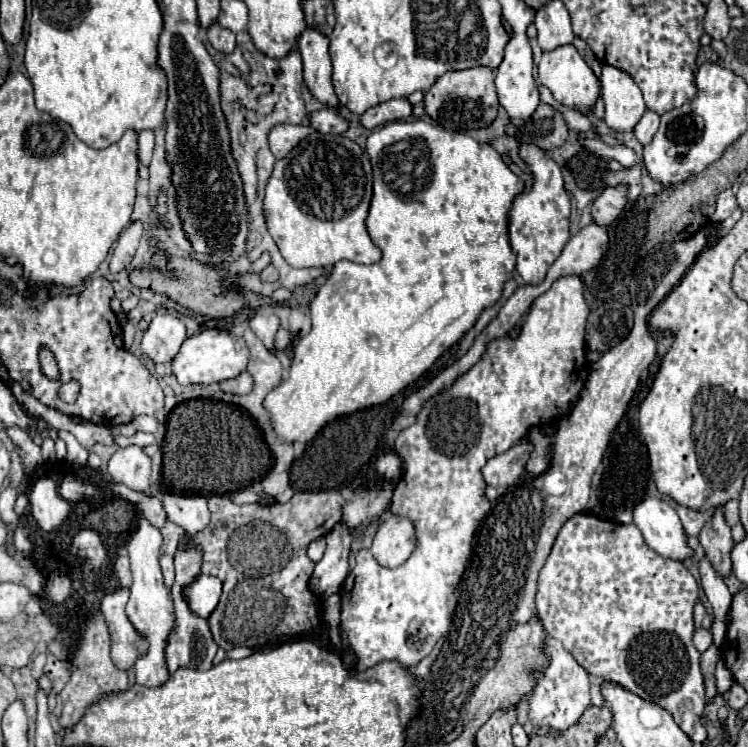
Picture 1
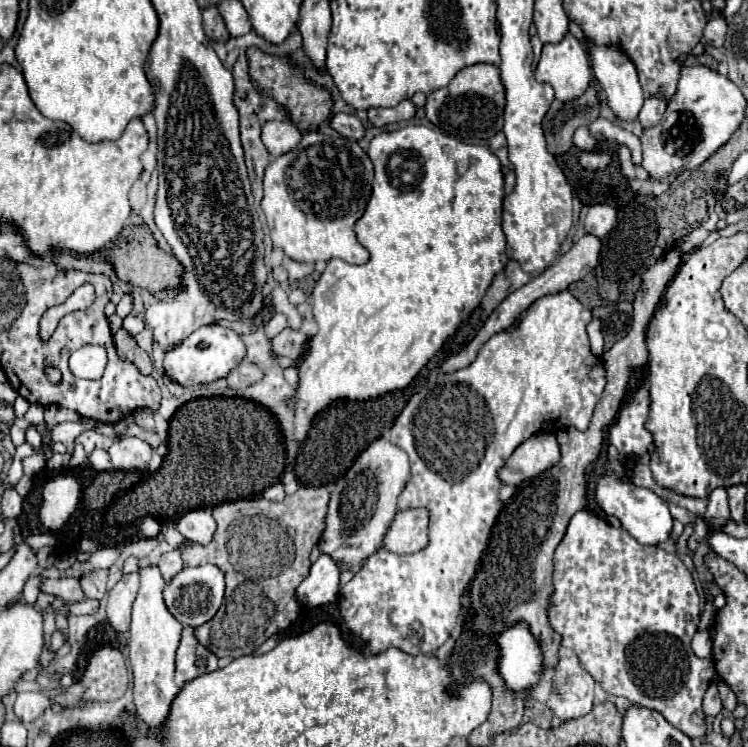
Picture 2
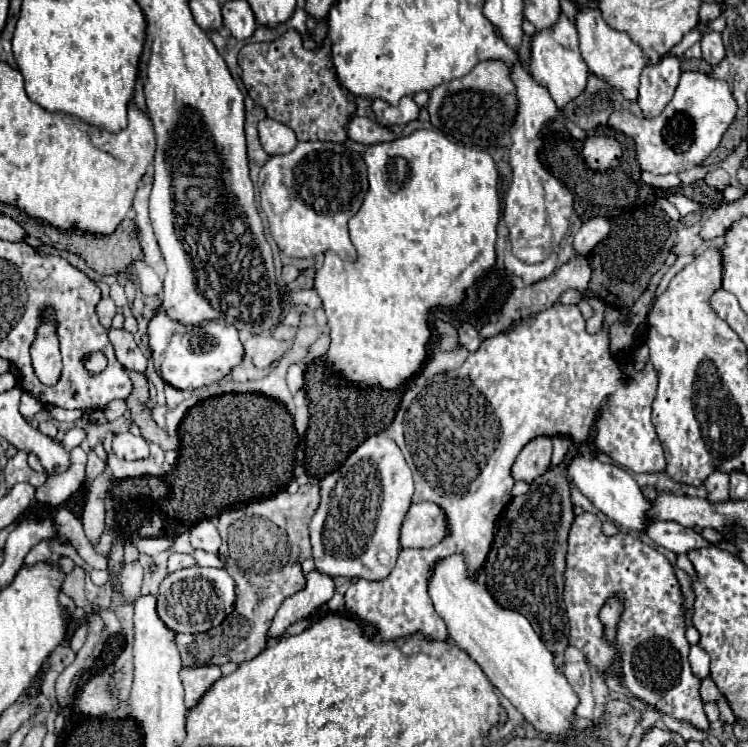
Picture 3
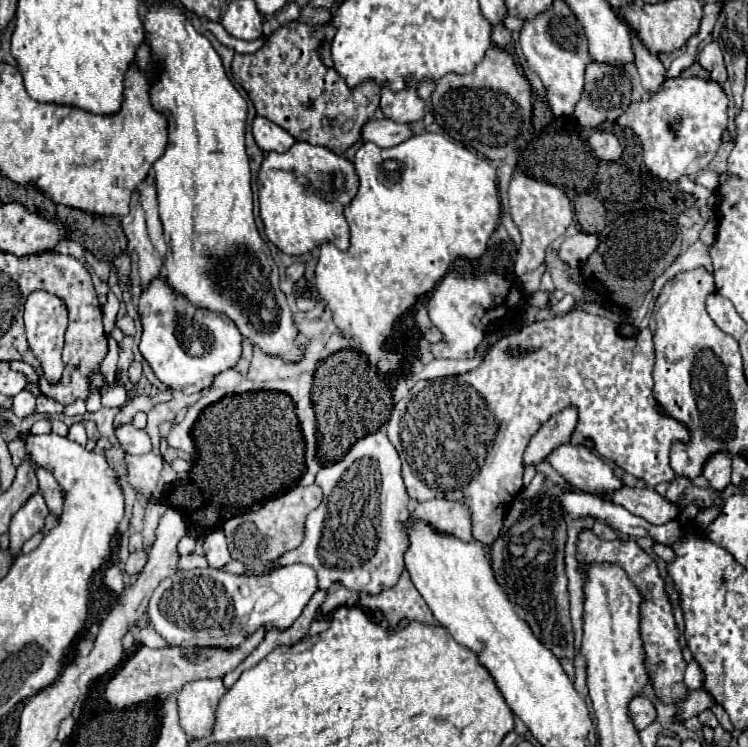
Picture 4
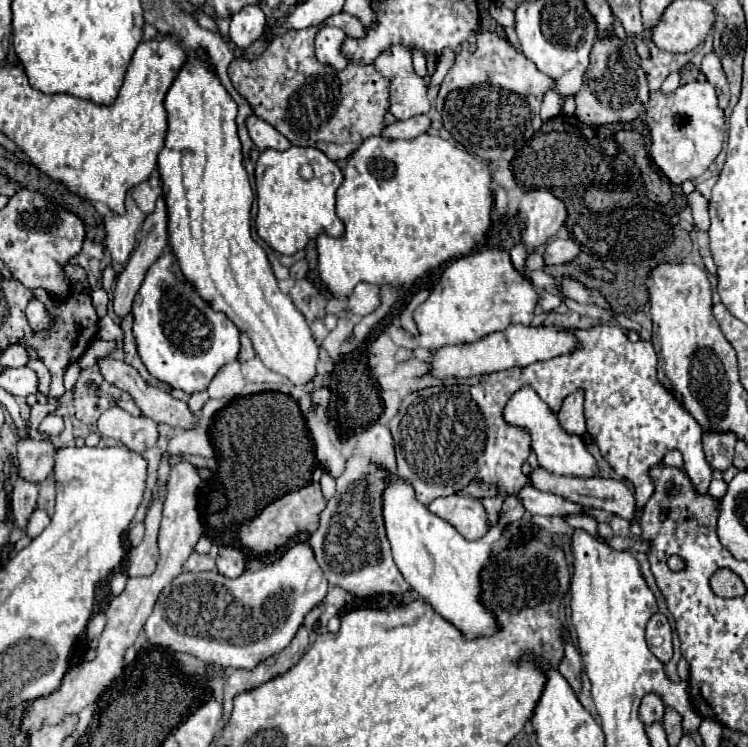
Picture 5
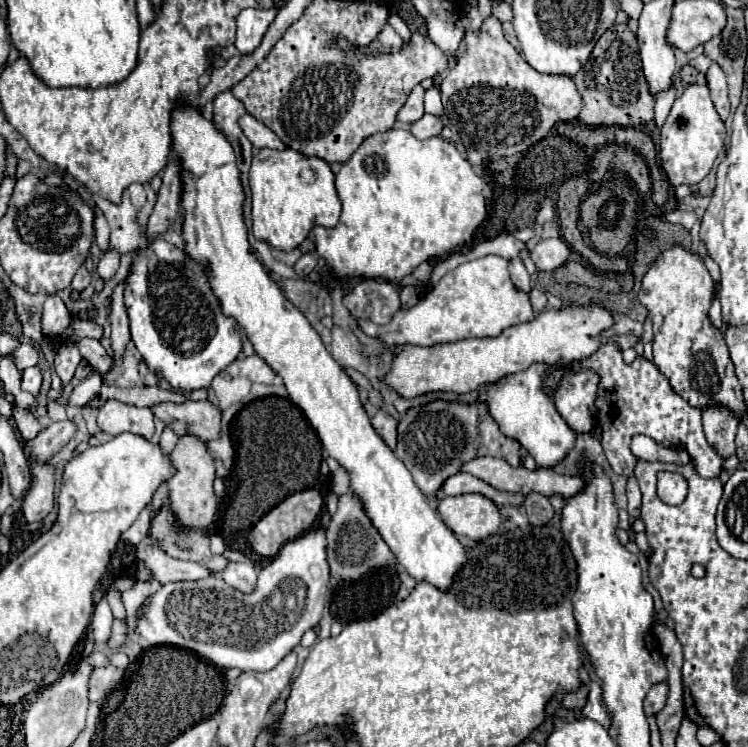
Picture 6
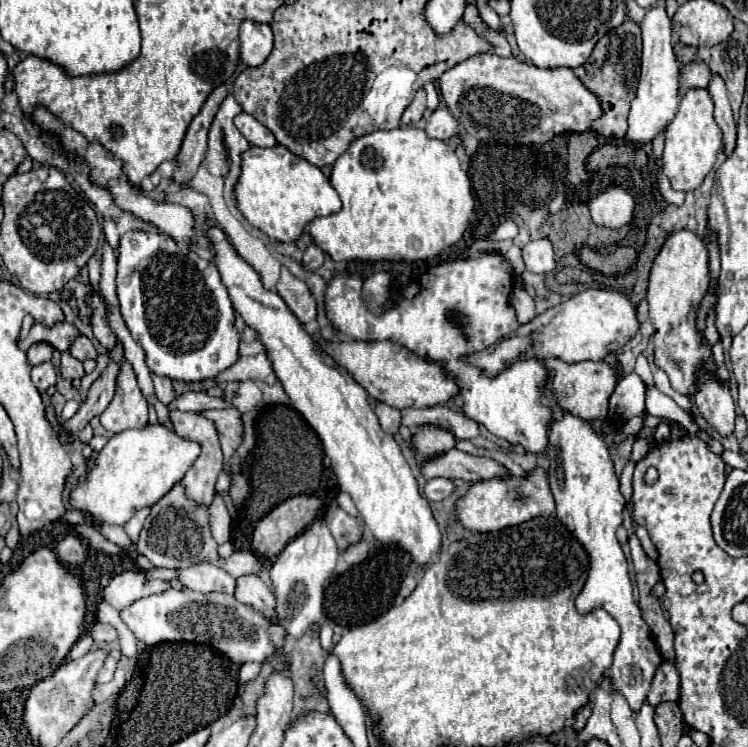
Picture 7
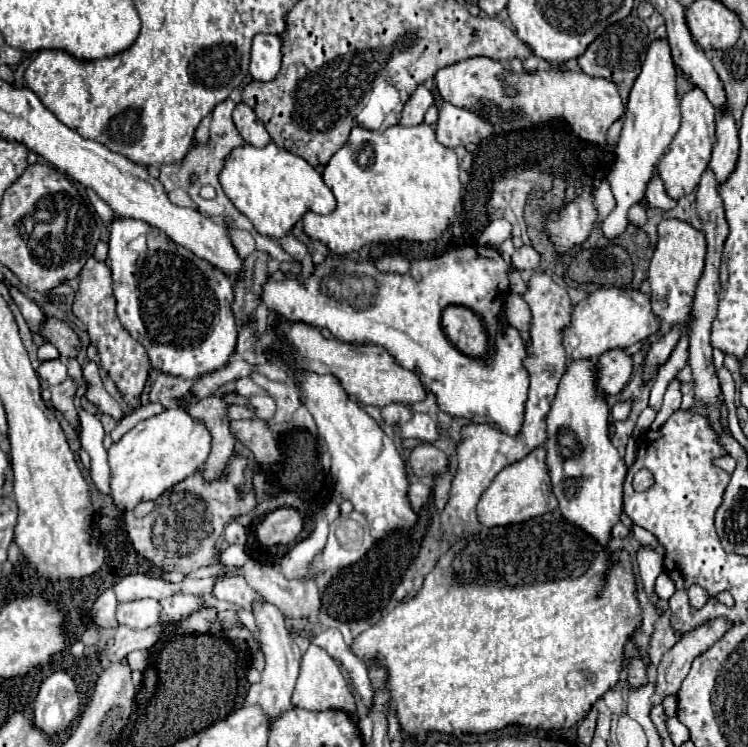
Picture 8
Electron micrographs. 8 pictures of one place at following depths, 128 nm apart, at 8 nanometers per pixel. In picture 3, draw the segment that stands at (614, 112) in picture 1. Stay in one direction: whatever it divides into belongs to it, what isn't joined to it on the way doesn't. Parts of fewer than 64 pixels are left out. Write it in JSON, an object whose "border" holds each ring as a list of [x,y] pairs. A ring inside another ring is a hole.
{"border":[[[584,8],[576,14],[576,28],[580,36],[580,52],[584,56],[584,62],[588,64],[590,72],[598,78],[606,80],[612,88],[622,92],[622,96],[630,102],[636,102],[638,98],[638,84],[640,84],[640,72],[646,66],[642,50],[626,36],[626,32],[612,30],[600,16],[596,8]]]}

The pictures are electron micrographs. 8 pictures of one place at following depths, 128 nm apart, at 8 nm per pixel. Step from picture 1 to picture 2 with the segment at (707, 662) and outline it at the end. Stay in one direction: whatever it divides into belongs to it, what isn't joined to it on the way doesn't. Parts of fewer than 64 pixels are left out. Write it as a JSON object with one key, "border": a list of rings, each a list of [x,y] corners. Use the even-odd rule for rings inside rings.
{"border":[[[714,674],[714,680],[704,694],[704,714],[706,716],[716,716],[722,710],[722,700],[718,696],[718,682],[720,682],[718,674]]]}

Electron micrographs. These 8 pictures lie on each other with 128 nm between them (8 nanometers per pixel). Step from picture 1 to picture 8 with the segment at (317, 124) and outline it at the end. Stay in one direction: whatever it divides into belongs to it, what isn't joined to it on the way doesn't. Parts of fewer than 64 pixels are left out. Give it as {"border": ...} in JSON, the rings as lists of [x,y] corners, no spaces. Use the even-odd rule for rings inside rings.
{"border":[[[444,102],[438,112],[436,140],[448,148],[478,144],[490,134],[492,126],[486,124],[480,116],[474,116],[474,112],[466,112],[464,108],[458,108],[450,102]]]}

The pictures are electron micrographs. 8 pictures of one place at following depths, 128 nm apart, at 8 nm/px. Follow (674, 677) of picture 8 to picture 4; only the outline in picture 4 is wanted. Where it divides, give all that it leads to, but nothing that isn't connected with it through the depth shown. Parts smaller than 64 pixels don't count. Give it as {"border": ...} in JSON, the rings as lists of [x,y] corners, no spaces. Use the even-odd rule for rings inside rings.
{"border":[[[636,696],[630,700],[628,714],[630,714],[630,720],[632,720],[636,730],[642,730],[656,720],[656,710],[654,710],[652,702],[644,696]]]}

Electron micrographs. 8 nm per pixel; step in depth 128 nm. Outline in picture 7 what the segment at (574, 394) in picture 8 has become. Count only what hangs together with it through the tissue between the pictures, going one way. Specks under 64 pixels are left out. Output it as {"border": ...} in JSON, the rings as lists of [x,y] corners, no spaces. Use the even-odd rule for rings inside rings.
{"border":[[[564,412],[562,420],[552,422],[550,448],[550,490],[556,500],[556,518],[566,530],[582,544],[588,554],[590,570],[582,592],[576,596],[576,610],[588,614],[596,608],[606,610],[620,624],[620,642],[614,650],[614,662],[608,670],[612,688],[622,694],[630,708],[638,712],[650,690],[656,668],[662,664],[662,656],[656,648],[652,632],[642,618],[638,604],[634,602],[634,588],[628,574],[628,560],[616,540],[616,530],[622,524],[624,496],[618,488],[618,478],[610,452],[602,438],[594,432],[592,424]]]}

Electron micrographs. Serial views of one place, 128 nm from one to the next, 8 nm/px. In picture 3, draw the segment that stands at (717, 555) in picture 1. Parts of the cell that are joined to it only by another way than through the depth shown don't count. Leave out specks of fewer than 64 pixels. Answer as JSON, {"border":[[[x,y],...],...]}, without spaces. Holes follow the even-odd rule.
{"border":[[[714,472],[706,480],[706,490],[708,490],[708,500],[712,504],[716,502],[728,502],[728,474],[724,472]]]}

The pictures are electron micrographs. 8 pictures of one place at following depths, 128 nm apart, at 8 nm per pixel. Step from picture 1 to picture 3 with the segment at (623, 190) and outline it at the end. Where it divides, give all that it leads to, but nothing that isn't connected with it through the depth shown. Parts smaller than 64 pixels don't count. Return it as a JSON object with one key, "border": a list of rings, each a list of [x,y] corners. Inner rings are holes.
{"border":[[[594,216],[584,220],[580,230],[574,236],[574,250],[576,252],[590,252],[610,230],[610,222],[604,216]]]}

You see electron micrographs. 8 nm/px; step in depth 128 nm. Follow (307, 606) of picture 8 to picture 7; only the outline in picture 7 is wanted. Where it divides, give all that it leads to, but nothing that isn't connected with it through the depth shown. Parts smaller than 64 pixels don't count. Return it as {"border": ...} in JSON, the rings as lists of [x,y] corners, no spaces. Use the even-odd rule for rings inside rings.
{"border":[[[176,484],[168,494],[158,500],[150,516],[146,518],[146,524],[140,532],[138,540],[138,550],[154,564],[162,568],[182,568],[182,564],[200,564],[200,562],[210,562],[218,564],[222,570],[232,574],[234,578],[242,576],[242,572],[258,572],[262,566],[256,554],[232,554],[226,560],[218,556],[216,552],[218,544],[214,542],[208,526],[208,508],[202,508],[194,504],[192,500],[186,500],[182,484]]]}

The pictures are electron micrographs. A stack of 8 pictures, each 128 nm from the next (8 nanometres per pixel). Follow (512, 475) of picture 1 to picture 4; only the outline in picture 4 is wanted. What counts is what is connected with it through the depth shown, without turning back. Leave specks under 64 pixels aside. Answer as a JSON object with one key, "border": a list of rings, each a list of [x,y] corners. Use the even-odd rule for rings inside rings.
{"border":[[[566,408],[560,414],[556,414],[554,418],[550,418],[538,432],[536,436],[532,436],[526,452],[524,452],[524,466],[536,466],[538,462],[546,460],[546,456],[558,448],[560,444],[568,442],[570,434],[576,428],[576,410],[574,408]]]}

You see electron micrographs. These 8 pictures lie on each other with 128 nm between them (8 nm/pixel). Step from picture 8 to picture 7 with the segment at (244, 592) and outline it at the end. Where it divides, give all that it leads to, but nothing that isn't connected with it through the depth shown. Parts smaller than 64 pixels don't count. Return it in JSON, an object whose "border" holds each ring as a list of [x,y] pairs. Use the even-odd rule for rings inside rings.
{"border":[[[202,562],[188,568],[176,568],[176,580],[186,588],[194,588],[198,592],[230,592],[234,594],[234,578],[222,568]]]}

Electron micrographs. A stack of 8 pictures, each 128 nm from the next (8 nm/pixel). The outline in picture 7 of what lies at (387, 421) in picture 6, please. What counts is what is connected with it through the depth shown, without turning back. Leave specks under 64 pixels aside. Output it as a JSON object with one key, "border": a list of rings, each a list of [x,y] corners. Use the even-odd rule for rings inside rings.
{"border":[[[380,402],[380,404],[376,404],[374,406],[374,412],[376,412],[376,416],[378,416],[378,422],[380,422],[380,426],[382,426],[382,430],[386,432],[386,434],[396,434],[398,432],[398,428],[400,428],[400,410],[398,408],[392,408],[392,406],[388,406],[388,404],[384,404],[384,402]]]}

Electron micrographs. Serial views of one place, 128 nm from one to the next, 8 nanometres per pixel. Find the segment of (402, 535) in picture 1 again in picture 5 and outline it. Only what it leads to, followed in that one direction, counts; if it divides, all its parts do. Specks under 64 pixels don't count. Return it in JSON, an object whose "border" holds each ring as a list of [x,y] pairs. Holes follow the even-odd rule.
{"border":[[[464,494],[436,498],[428,504],[428,510],[450,522],[466,540],[478,540],[488,532],[488,520],[482,504]]]}

